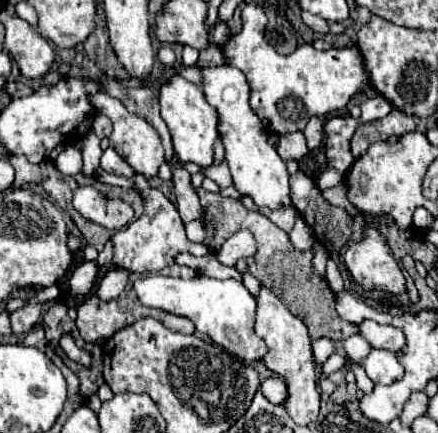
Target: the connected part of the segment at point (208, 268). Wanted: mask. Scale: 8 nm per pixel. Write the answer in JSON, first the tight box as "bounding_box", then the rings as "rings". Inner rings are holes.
{"bounding_box":[174,253,240,279],"rings":[[[178,253],[176,259],[174,259],[178,265],[186,265],[186,267],[192,267],[208,277],[214,277],[214,279],[228,279],[228,277],[234,277],[234,279],[240,279],[240,273],[234,267],[224,267],[216,255],[206,255],[206,257],[194,257],[190,253]]]}

